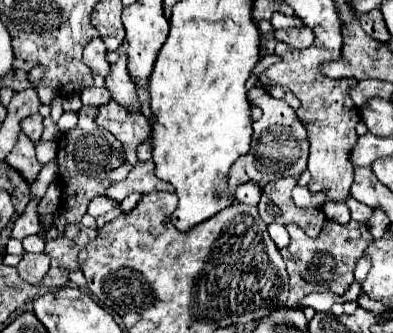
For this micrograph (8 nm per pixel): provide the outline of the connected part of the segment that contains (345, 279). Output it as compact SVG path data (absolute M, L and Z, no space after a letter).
M354 219L346 225L340 225L336 221L326 221L318 239L310 239L298 225L288 225L286 229L290 233L290 245L280 251L290 275L290 297L286 301L286 307L296 307L302 301L302 297L306 297L312 291L318 293L332 291L336 295L344 295L354 281L352 271L356 257L362 255L362 251L370 245L370 241L374 241L370 229Z

